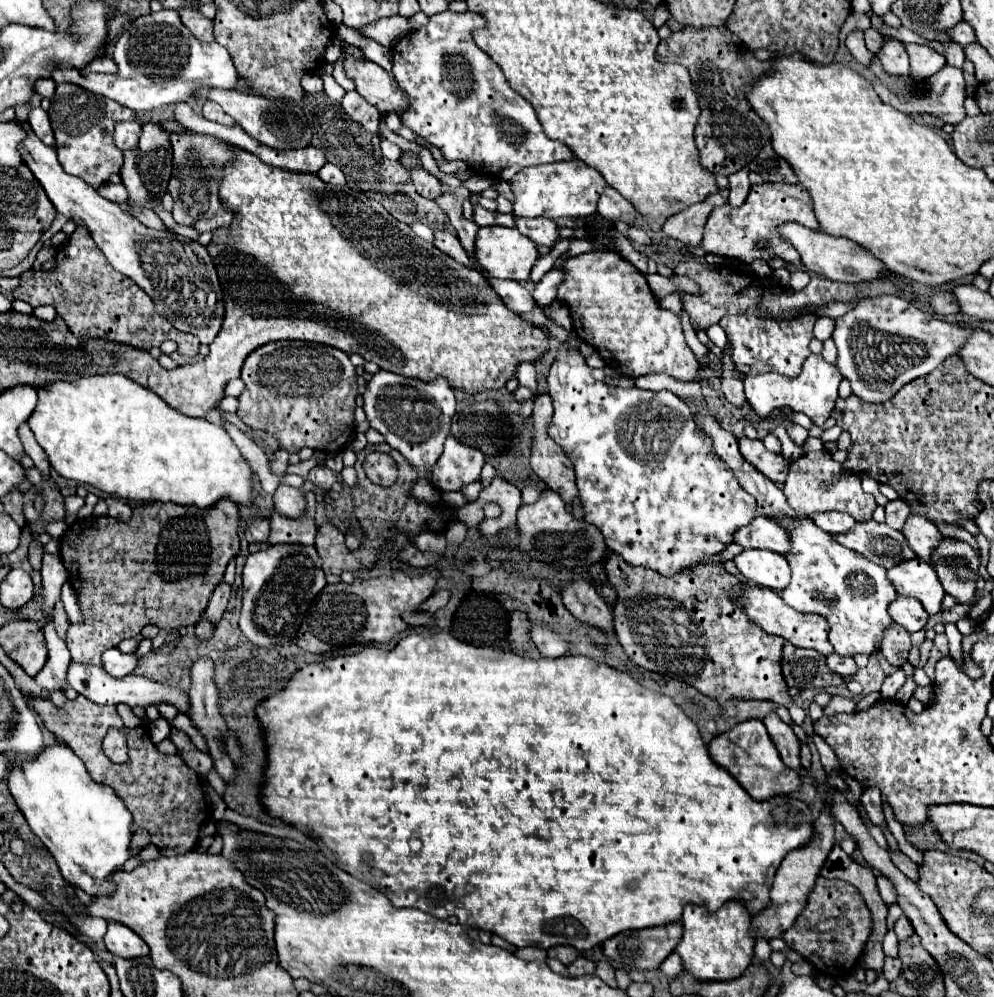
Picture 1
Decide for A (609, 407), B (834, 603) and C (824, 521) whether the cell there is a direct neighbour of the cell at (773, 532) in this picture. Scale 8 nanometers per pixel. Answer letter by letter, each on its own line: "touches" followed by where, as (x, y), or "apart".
A: touches (742, 527)
B: touches (790, 543)
C: apart

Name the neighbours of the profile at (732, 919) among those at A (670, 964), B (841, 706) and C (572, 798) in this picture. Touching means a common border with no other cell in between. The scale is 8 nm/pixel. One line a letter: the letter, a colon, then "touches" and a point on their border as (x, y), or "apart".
A: touches (680, 959)
B: apart
C: touches (705, 907)

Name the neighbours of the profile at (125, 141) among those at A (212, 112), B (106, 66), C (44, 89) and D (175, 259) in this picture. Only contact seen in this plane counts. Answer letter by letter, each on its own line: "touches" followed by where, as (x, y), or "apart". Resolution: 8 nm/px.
A: apart
B: apart
C: apart
D: apart

